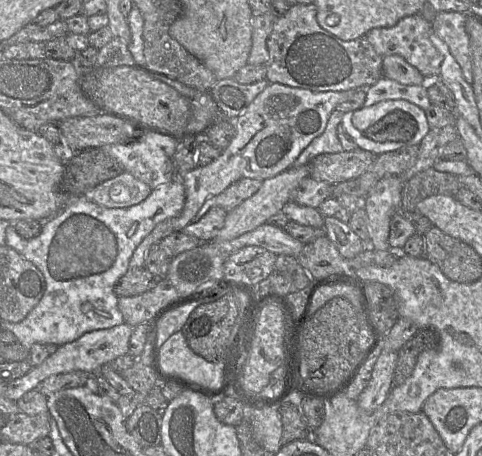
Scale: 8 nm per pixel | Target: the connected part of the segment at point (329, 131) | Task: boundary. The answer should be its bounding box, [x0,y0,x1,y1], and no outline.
[293,110,343,167]

